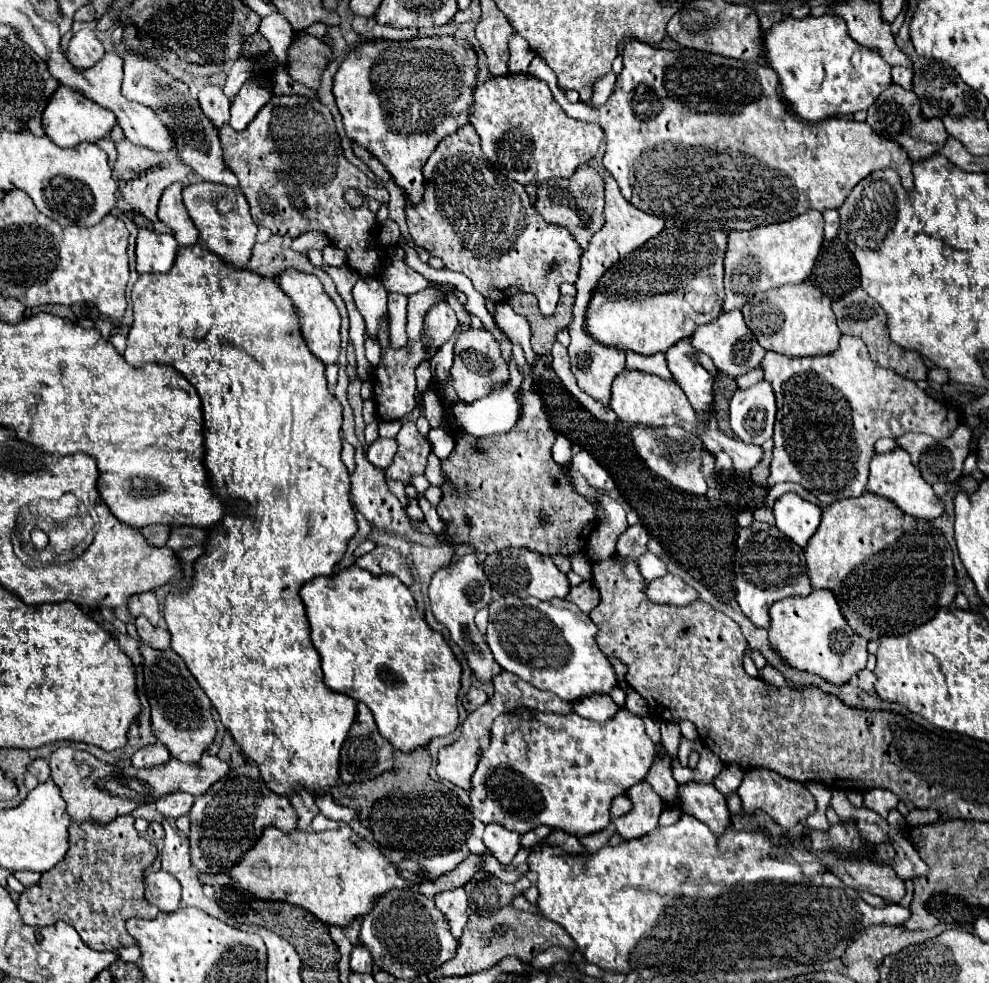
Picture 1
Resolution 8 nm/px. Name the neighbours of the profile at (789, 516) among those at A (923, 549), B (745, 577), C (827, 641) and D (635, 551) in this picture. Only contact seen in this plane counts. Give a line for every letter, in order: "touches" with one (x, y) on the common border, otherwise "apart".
A: touches (816, 529)
B: touches (788, 537)
C: apart
D: apart

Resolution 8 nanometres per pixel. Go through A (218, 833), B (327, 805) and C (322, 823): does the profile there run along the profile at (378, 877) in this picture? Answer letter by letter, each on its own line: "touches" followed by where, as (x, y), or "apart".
A: touches (259, 836)
B: touches (357, 832)
C: touches (326, 829)

